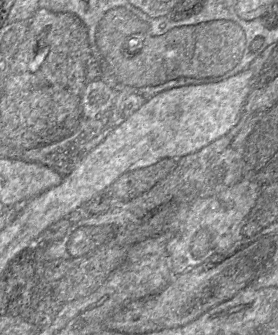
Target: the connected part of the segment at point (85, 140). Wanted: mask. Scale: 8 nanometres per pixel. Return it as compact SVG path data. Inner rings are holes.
M102 80L87 82L81 97L81 117L77 129L70 136L55 143L24 151L20 160L45 165L65 177L114 128L137 111L146 100L146 97L139 94L114 90Z

